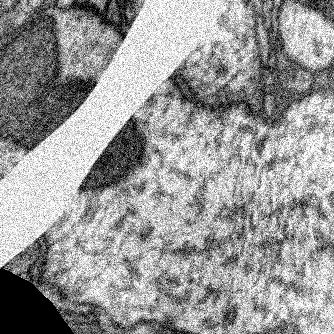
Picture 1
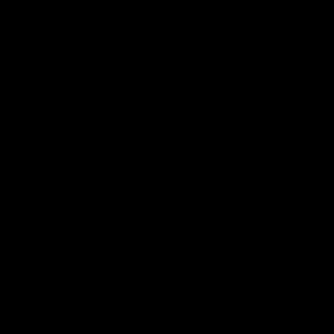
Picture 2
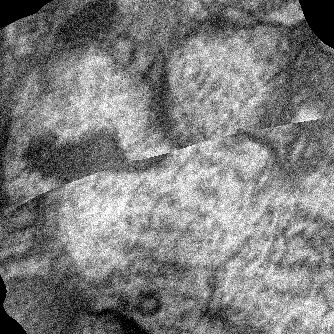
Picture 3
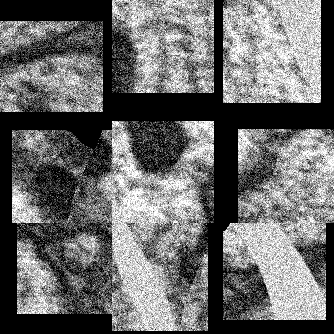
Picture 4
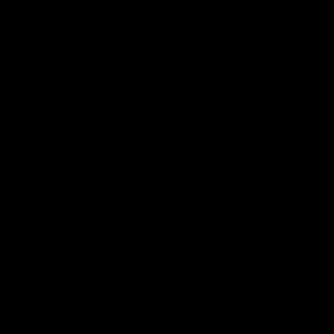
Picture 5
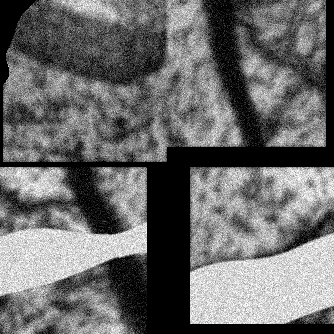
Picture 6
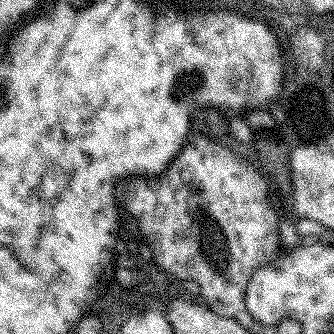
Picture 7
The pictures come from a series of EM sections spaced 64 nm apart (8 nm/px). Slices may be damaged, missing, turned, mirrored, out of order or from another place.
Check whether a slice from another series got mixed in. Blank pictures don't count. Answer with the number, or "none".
none

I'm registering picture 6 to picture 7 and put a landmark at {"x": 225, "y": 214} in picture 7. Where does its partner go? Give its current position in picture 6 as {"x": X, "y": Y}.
{"x": 91, "y": 310}

